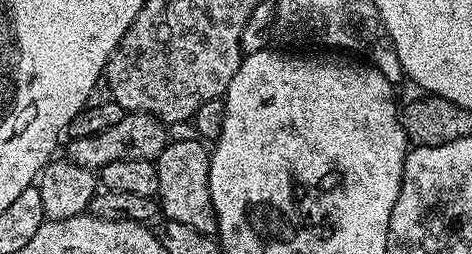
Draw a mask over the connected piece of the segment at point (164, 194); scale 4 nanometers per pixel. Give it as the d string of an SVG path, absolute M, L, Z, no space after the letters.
M170 140L156 159L159 171L159 209L168 220L175 223L187 223L187 227L195 227L200 233L216 234L217 216L211 203L209 190L210 150L200 140Z

